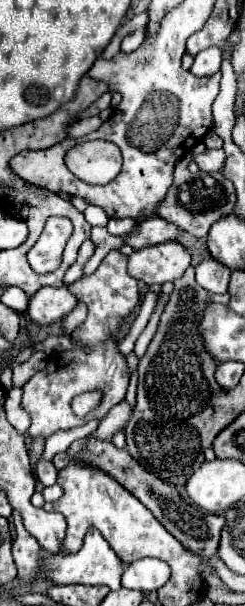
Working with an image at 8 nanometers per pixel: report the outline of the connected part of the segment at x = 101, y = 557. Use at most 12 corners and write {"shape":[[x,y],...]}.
{"shape":[[97,529],[79,553],[43,551],[57,585],[122,587],[123,563]]}

